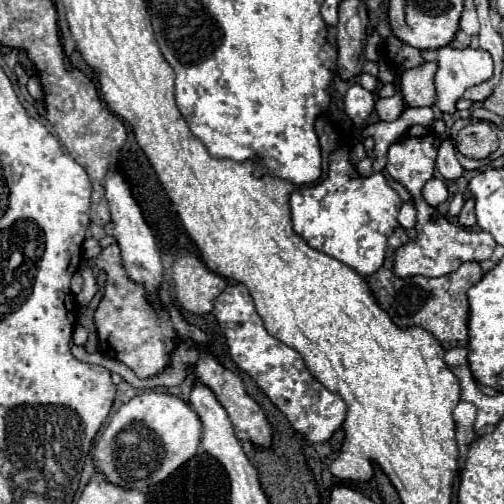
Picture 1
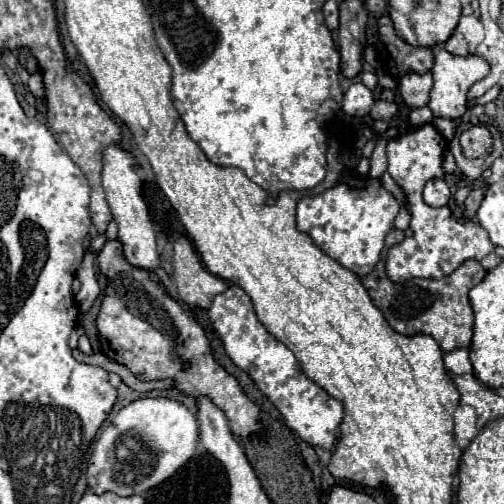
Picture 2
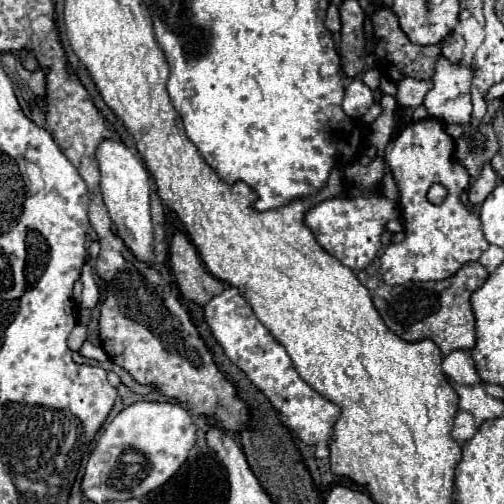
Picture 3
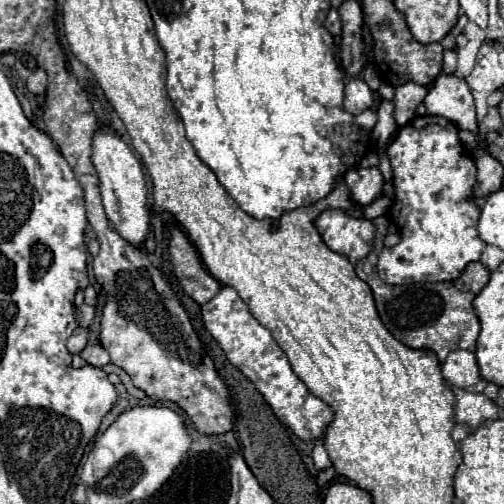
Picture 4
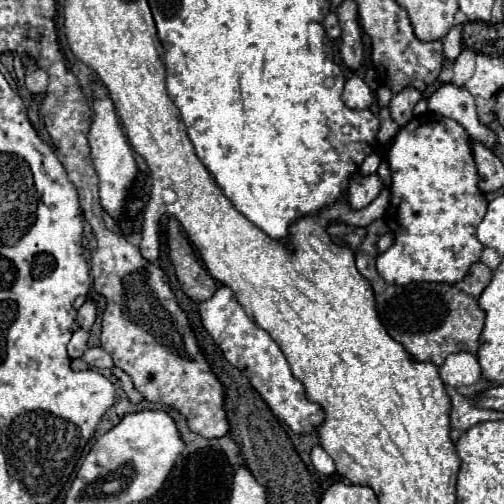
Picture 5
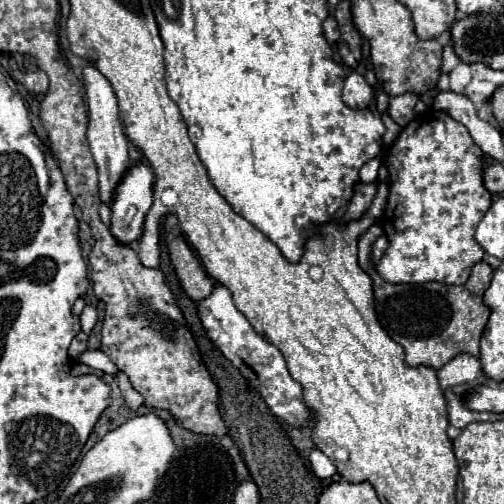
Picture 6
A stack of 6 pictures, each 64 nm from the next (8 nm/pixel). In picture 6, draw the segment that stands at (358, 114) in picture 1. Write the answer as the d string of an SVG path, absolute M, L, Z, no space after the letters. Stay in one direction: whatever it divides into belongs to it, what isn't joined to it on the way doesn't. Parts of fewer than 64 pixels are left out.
M352 72L344 82L342 100L350 108L368 108L370 102L374 100L374 92L360 74Z

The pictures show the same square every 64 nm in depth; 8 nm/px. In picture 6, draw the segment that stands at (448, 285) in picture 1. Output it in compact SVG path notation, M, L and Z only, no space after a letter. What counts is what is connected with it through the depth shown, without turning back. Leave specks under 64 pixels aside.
M376 222L372 224L360 238L358 242L358 264L360 268L372 278L374 282L374 298L376 298L376 314L378 314L378 320L382 324L382 328L388 332L388 336L398 342L404 352L406 352L406 364L408 366L432 366L434 370L442 368L450 358L454 358L456 354L472 354L472 356L478 356L478 342L480 342L480 336L484 332L484 326L488 322L488 316L490 316L490 308L482 302L482 296L486 292L486 288L490 286L490 280L492 280L492 274L494 270L486 264L486 262L478 262L474 268L472 268L472 274L468 278L466 284L462 286L448 286L448 284L440 284L440 282L426 282L426 284L388 284L384 282L374 264L372 264L372 244L378 236L382 236L384 230L382 226Z

